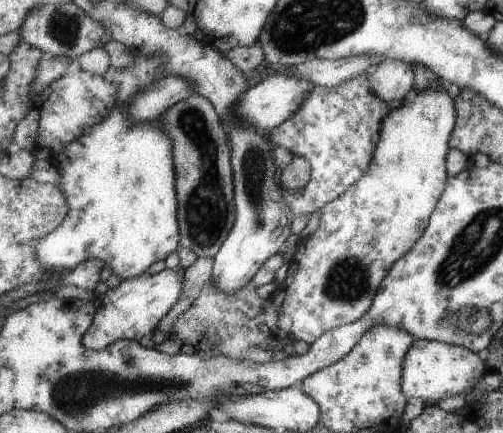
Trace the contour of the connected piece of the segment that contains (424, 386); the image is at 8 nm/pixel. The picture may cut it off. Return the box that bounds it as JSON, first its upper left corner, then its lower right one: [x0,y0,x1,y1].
[403,338,487,405]

